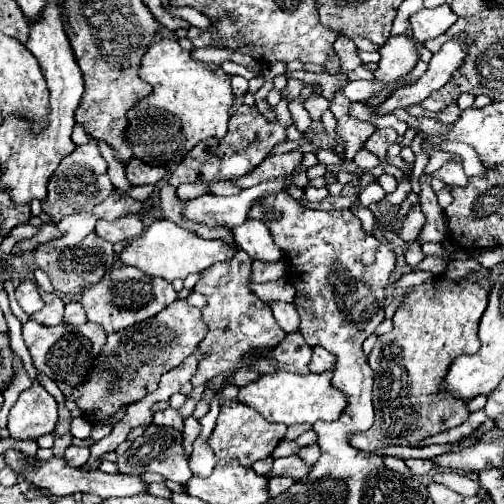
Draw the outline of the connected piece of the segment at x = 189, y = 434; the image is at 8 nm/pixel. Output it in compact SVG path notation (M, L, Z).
M190 416L184 420L183 447L188 457L191 456L191 453L193 451L193 443L198 437L200 431L201 425L199 421L193 416Z

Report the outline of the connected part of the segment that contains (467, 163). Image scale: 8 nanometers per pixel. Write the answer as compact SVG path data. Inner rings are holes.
M444 143L443 145L437 146L435 150L447 151L459 155L463 159L462 165L468 177L483 176L487 172L487 168L482 165L476 151L465 143Z

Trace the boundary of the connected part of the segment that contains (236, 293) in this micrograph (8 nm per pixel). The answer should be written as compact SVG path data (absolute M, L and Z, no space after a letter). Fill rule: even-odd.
M241 249L235 251L233 259L215 263L207 271L201 273L201 279L195 285L195 291L207 297L207 305L201 309L203 321L207 325L207 335L201 341L199 349L203 351L203 357L199 359L197 371L191 379L193 391L191 395L199 401L201 393L205 389L205 383L225 371L235 371L243 357L255 349L273 349L279 345L279 341L285 337L281 327L275 323L273 311L263 303L255 293L249 289L251 285L251 263L253 259L243 253Z

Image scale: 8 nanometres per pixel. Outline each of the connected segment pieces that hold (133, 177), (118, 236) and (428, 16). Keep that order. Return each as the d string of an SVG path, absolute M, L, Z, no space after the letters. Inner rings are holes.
M131 159L125 165L125 175L131 185L155 185L165 177L163 167L151 167L145 163L137 163L139 159Z
M123 215L113 221L101 219L95 227L95 233L111 243L129 241L129 239L139 237L143 233L143 221L139 215Z
M439 5L435 9L421 9L409 17L409 25L413 29L413 35L423 43L427 39L439 37L445 33L453 23L457 21L457 15L449 7L449 19L447 19L447 7Z

